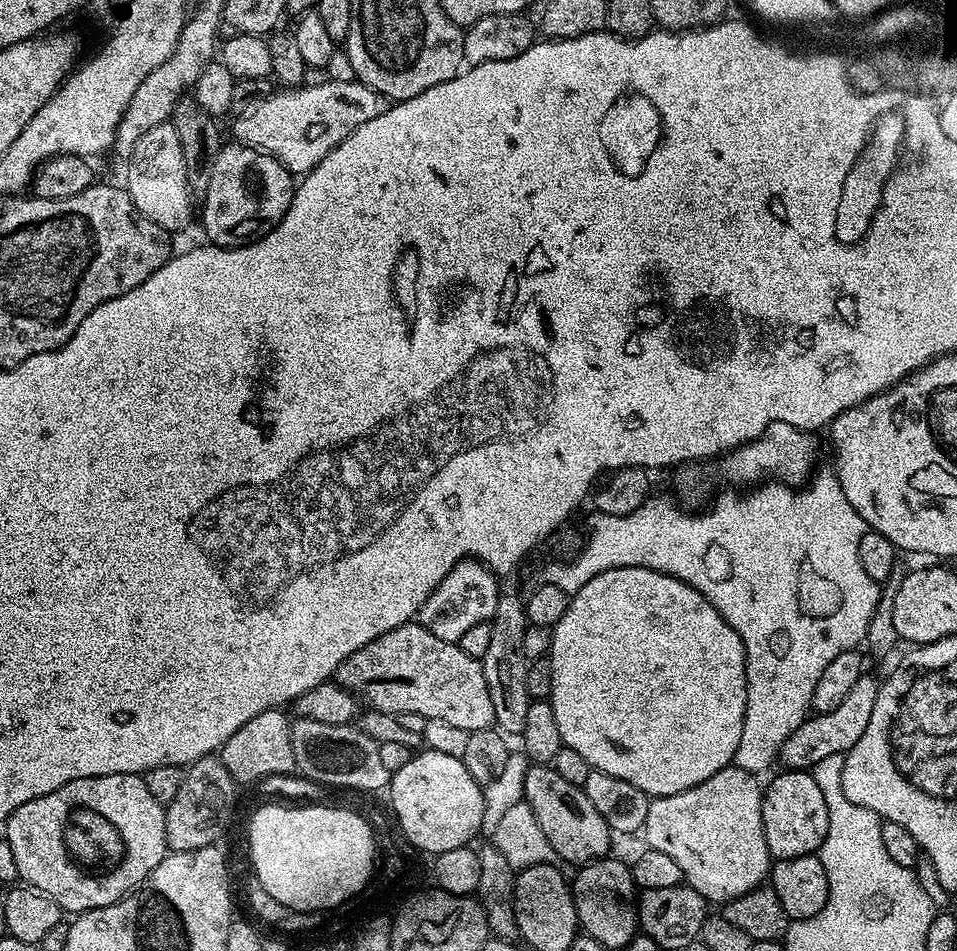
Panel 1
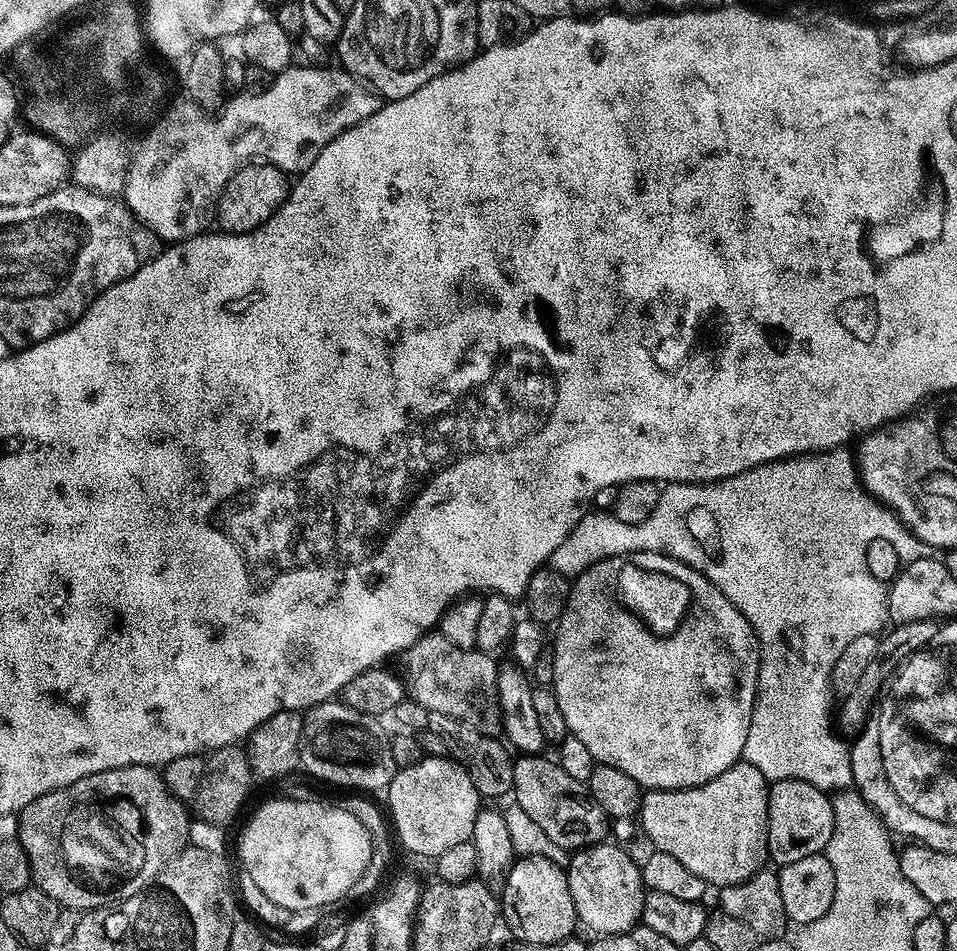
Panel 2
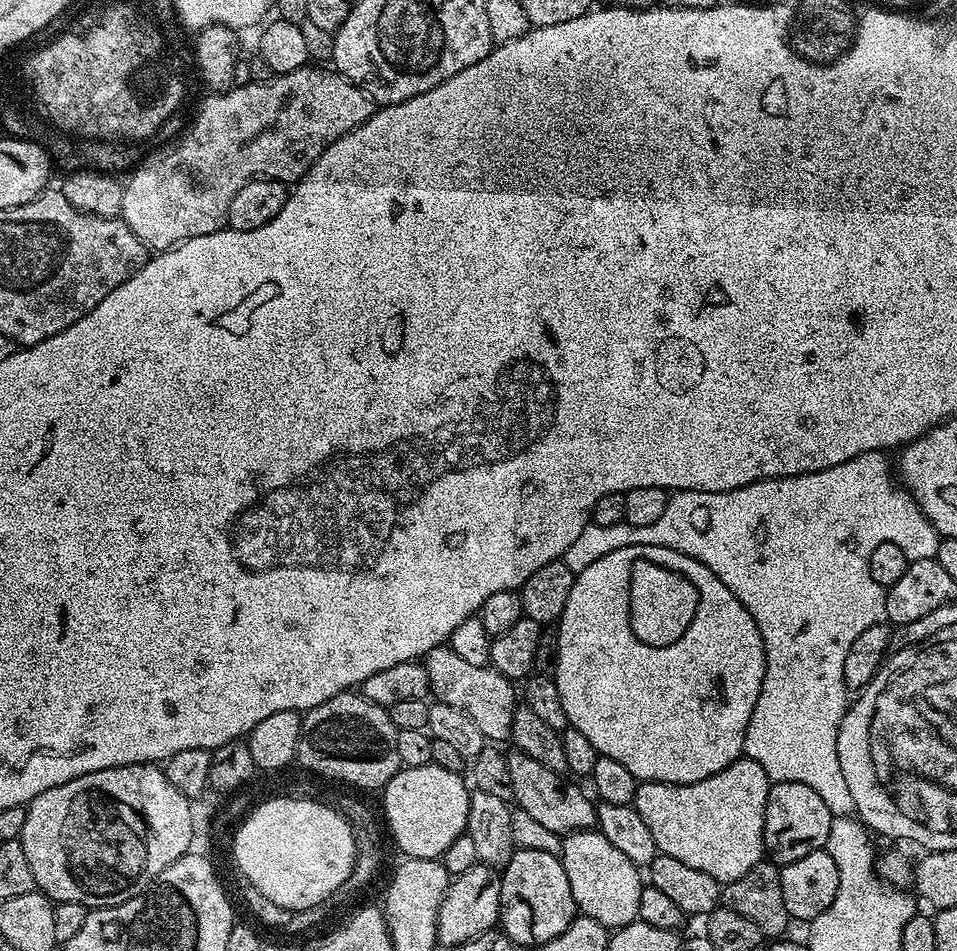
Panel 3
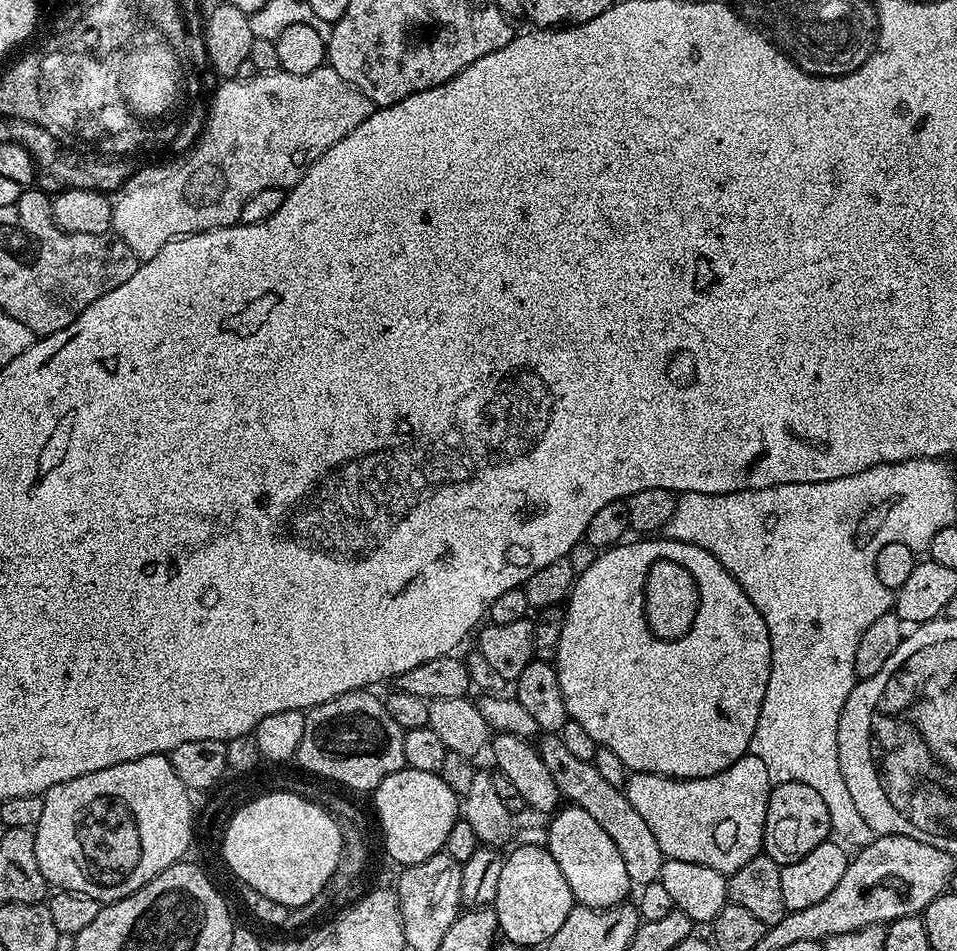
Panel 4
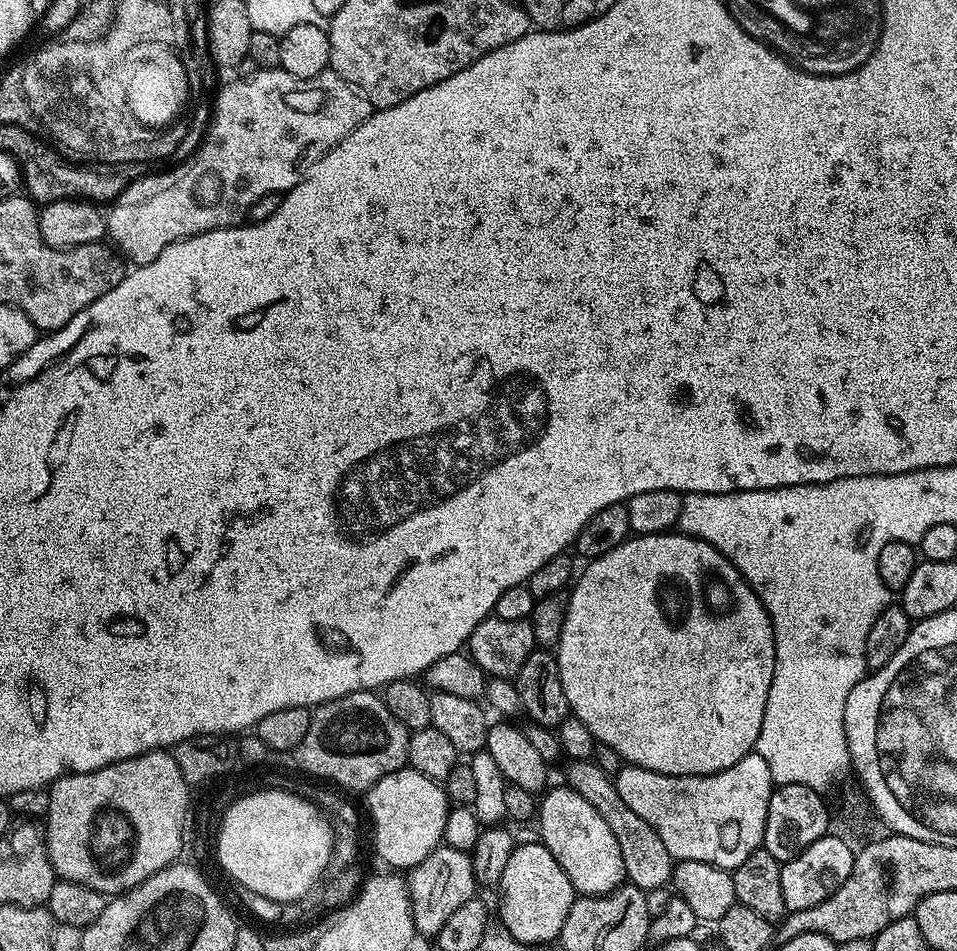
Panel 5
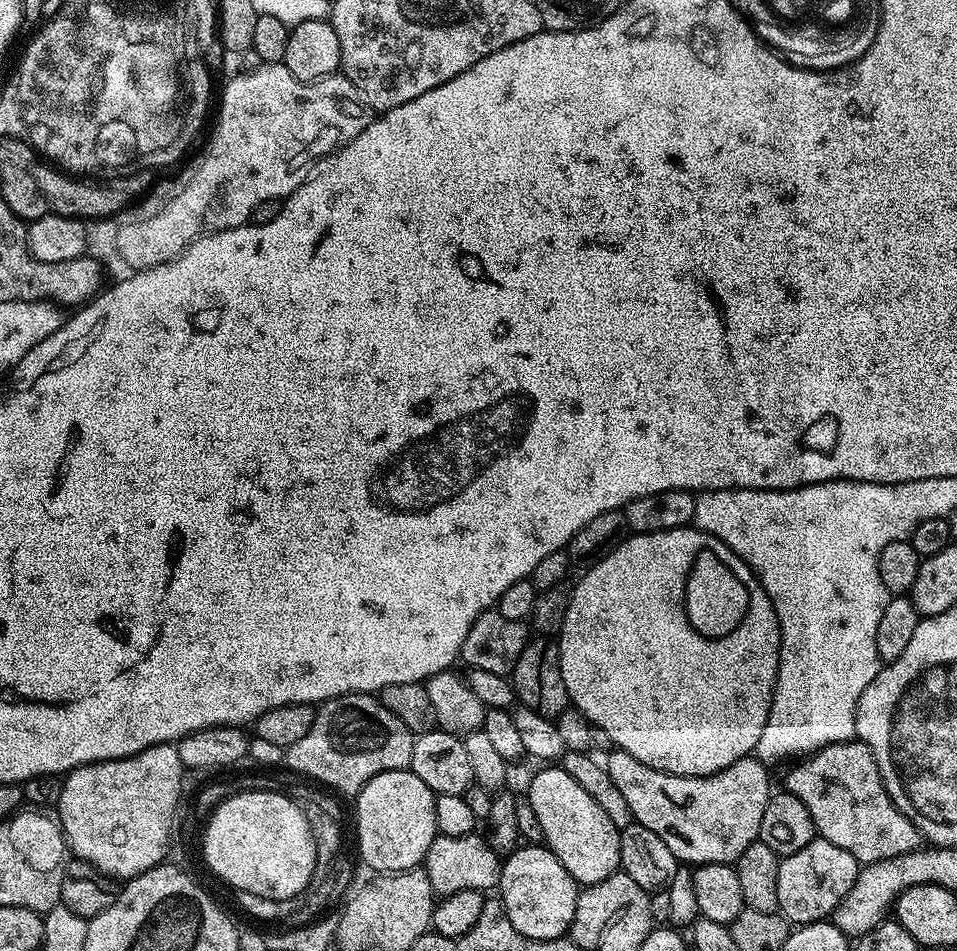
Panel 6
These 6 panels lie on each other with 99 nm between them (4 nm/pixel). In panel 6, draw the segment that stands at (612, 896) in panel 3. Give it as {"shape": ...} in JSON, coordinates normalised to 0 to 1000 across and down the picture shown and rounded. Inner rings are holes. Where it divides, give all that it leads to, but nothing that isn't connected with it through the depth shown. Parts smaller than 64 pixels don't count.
{"shape":[[[568,805],[552,824],[550,840],[558,848],[558,857],[566,869],[567,886],[591,911],[603,931],[624,930],[637,923],[648,913],[649,872],[637,864],[625,843],[584,805]]]}

